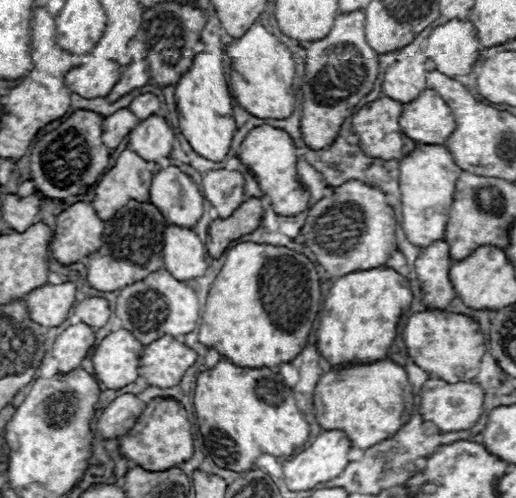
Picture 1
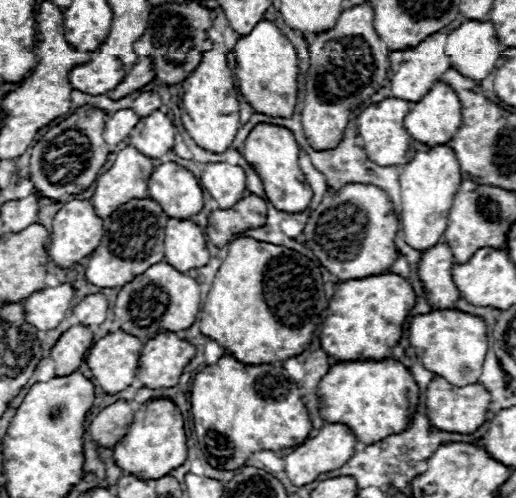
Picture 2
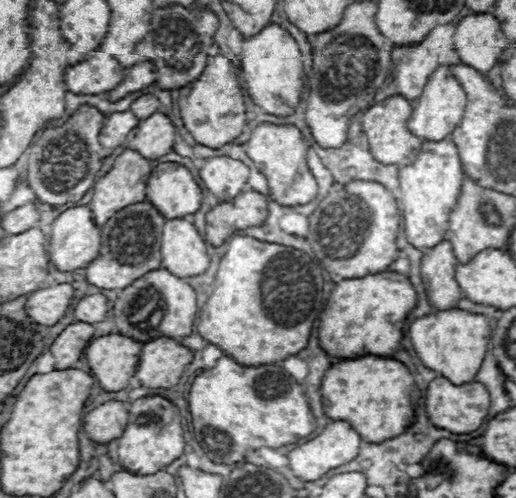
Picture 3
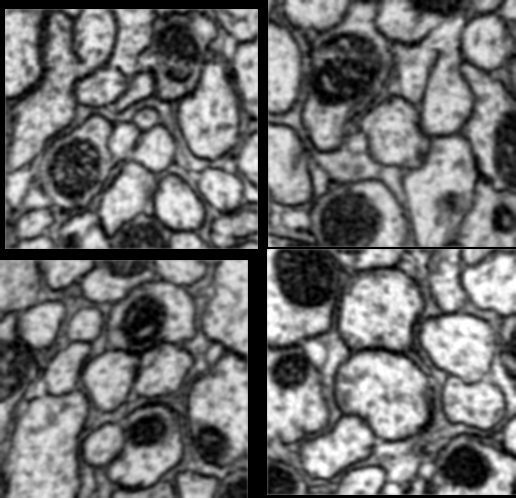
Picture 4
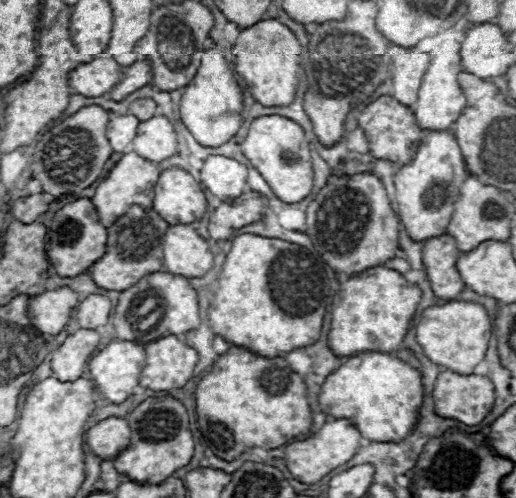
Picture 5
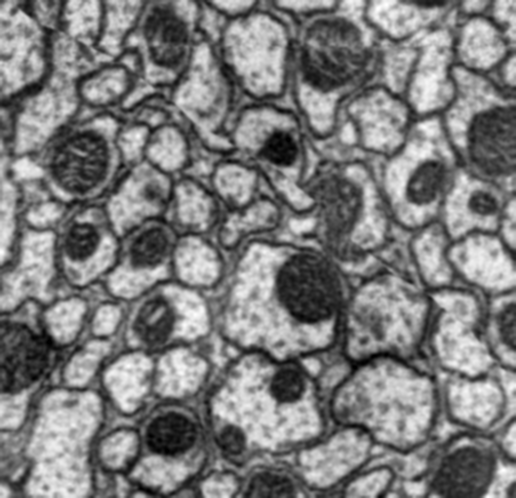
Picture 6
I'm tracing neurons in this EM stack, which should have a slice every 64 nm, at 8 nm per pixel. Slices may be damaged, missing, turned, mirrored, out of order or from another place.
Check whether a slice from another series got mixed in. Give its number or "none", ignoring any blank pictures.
none

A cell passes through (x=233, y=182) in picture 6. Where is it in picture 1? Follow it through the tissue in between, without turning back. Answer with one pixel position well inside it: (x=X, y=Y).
(x=226, y=189)

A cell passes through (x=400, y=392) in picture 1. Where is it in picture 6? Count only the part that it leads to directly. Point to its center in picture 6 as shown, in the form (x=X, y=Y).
(x=398, y=406)

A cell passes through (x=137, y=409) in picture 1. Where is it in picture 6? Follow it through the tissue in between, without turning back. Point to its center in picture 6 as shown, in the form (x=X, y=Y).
(x=117, y=454)

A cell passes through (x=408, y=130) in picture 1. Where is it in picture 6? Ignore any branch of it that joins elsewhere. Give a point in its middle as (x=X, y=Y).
(x=430, y=89)

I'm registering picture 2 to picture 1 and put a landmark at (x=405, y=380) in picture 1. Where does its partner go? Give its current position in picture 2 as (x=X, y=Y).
(x=409, y=381)

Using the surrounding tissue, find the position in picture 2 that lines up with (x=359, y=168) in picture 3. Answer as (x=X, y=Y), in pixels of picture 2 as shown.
(x=355, y=168)

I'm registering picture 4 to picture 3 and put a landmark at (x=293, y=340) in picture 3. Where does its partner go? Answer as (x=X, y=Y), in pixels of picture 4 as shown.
(x=312, y=324)

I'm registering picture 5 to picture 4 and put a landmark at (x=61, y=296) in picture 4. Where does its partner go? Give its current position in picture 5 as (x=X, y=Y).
(x=70, y=282)

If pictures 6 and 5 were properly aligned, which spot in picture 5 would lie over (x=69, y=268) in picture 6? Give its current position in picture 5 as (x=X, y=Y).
(x=58, y=260)

